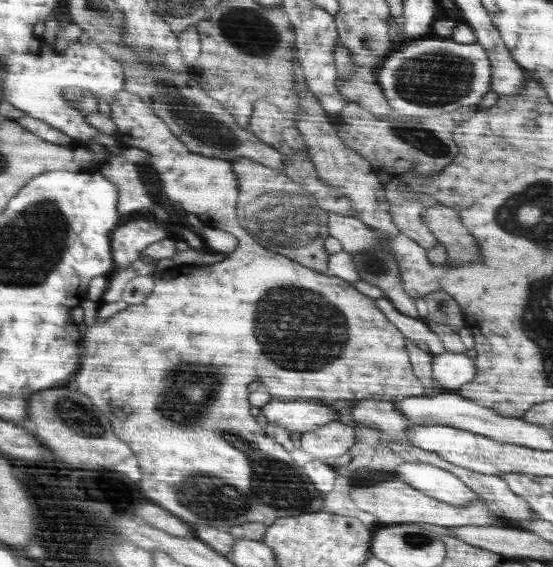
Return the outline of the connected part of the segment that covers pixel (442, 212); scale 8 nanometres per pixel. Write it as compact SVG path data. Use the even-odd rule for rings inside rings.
M436 204L427 207L421 213L421 218L426 222L426 226L436 238L437 243L441 243L446 248L447 258L446 265L452 265L454 261L460 263L481 260L481 249L477 246L477 239L474 235L460 221L461 217L457 214L455 209L451 207Z

